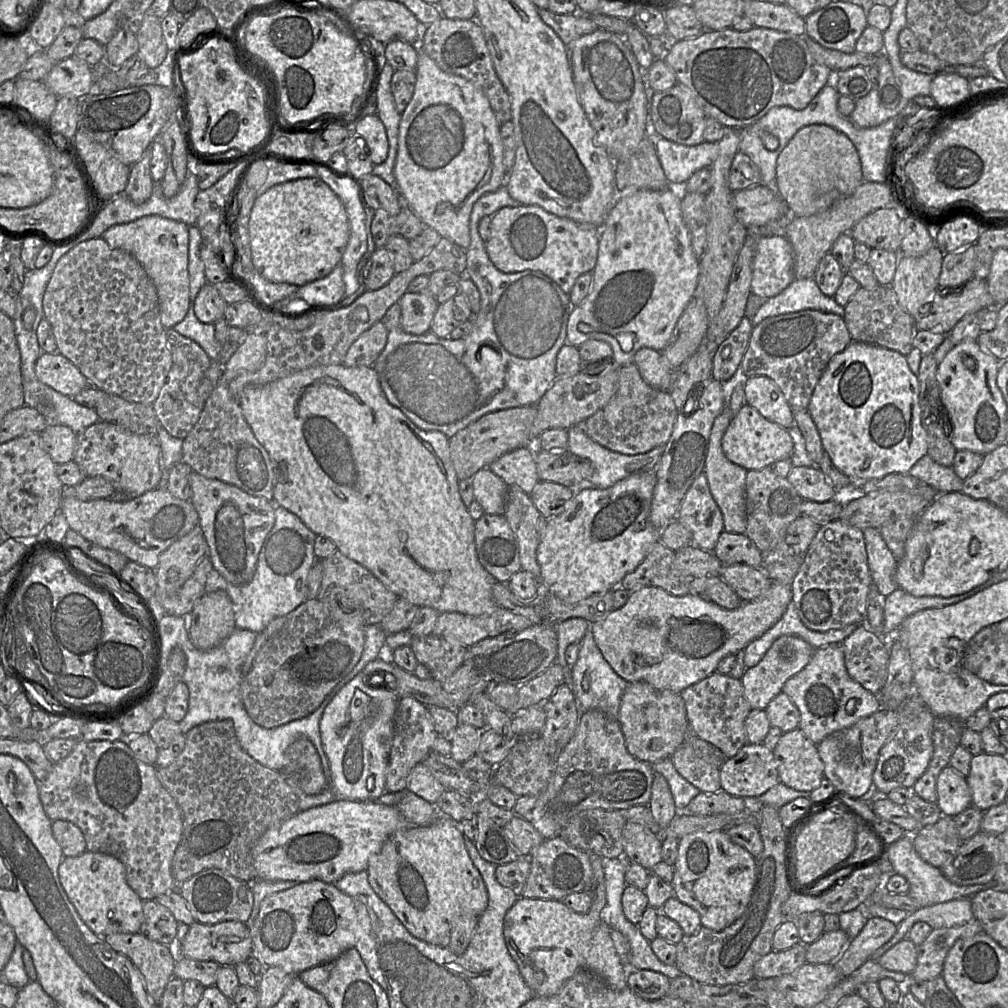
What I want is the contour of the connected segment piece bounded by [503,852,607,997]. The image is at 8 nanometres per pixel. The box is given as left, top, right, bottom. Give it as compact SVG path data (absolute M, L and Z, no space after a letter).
M587 852L593 870L593 877L588 891L592 903L586 914L576 913L563 904L561 900L523 898L519 897L507 911L504 918L503 934L508 951L517 963L519 971L534 996L549 997L558 993L563 985L583 967L584 958L600 921L601 911L606 906L606 889L602 857L593 852Z

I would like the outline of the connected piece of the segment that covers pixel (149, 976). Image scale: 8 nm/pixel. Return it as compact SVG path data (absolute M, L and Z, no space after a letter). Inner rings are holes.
M113 933L102 937L118 953L128 957L143 979L151 1000L158 1005L167 983L174 977L178 952L139 933Z

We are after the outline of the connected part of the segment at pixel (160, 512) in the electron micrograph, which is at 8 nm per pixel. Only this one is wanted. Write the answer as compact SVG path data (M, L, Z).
M158 488L128 501L81 501L73 496L63 496L60 512L65 516L69 528L86 540L117 551L129 561L151 569L156 567L159 555L164 550L198 525L198 513L190 501L177 499L167 489Z

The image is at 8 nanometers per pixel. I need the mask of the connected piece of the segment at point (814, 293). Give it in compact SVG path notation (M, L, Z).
M795 279L785 290L775 297L767 299L751 318L753 327L766 318L796 313L804 310L816 310L843 317L844 307L833 297L824 295L815 279Z

